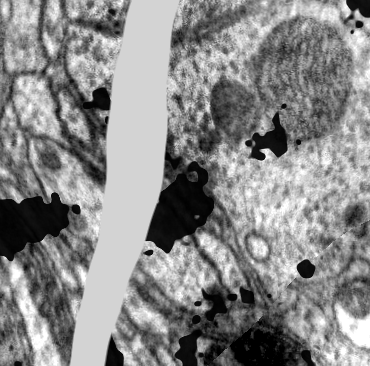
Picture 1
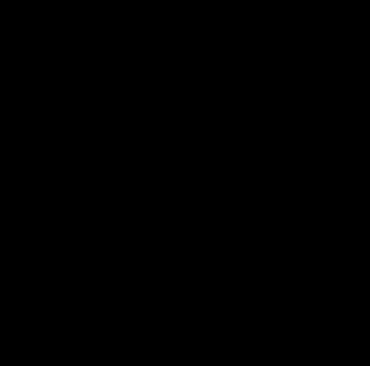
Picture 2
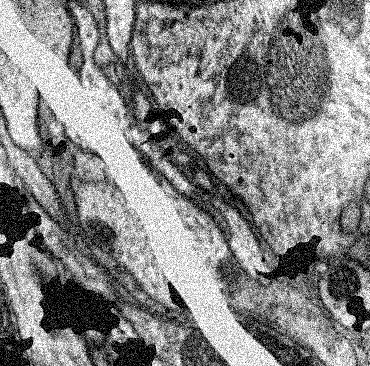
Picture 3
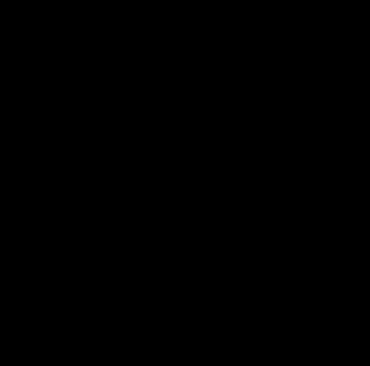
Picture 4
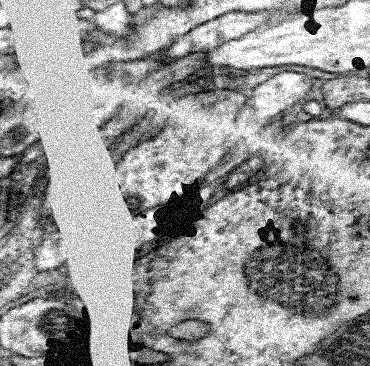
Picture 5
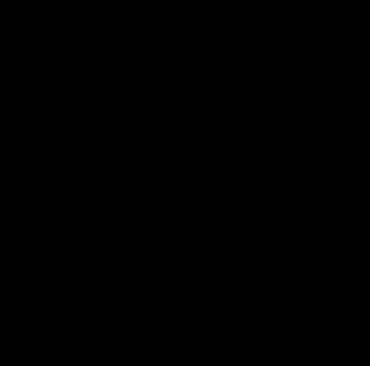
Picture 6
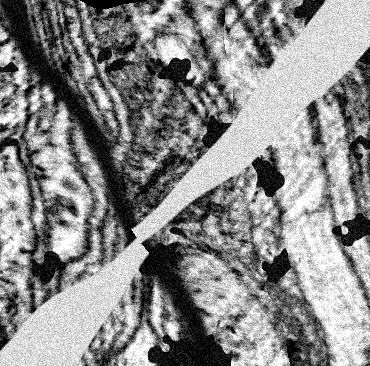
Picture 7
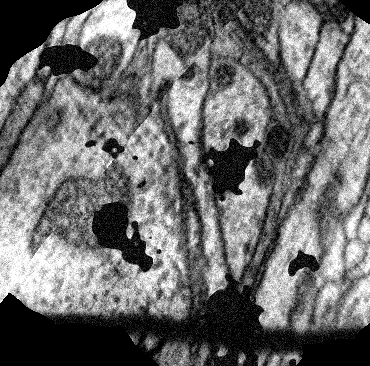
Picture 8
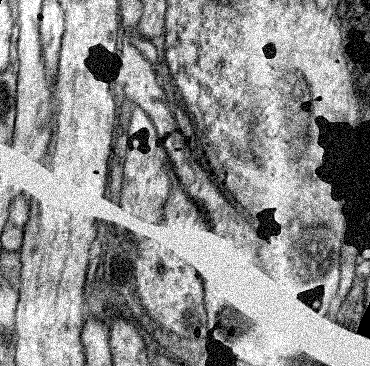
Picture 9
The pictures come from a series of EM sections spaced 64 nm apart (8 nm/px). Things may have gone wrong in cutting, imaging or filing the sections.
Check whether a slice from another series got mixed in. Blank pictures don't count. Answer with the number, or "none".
7

